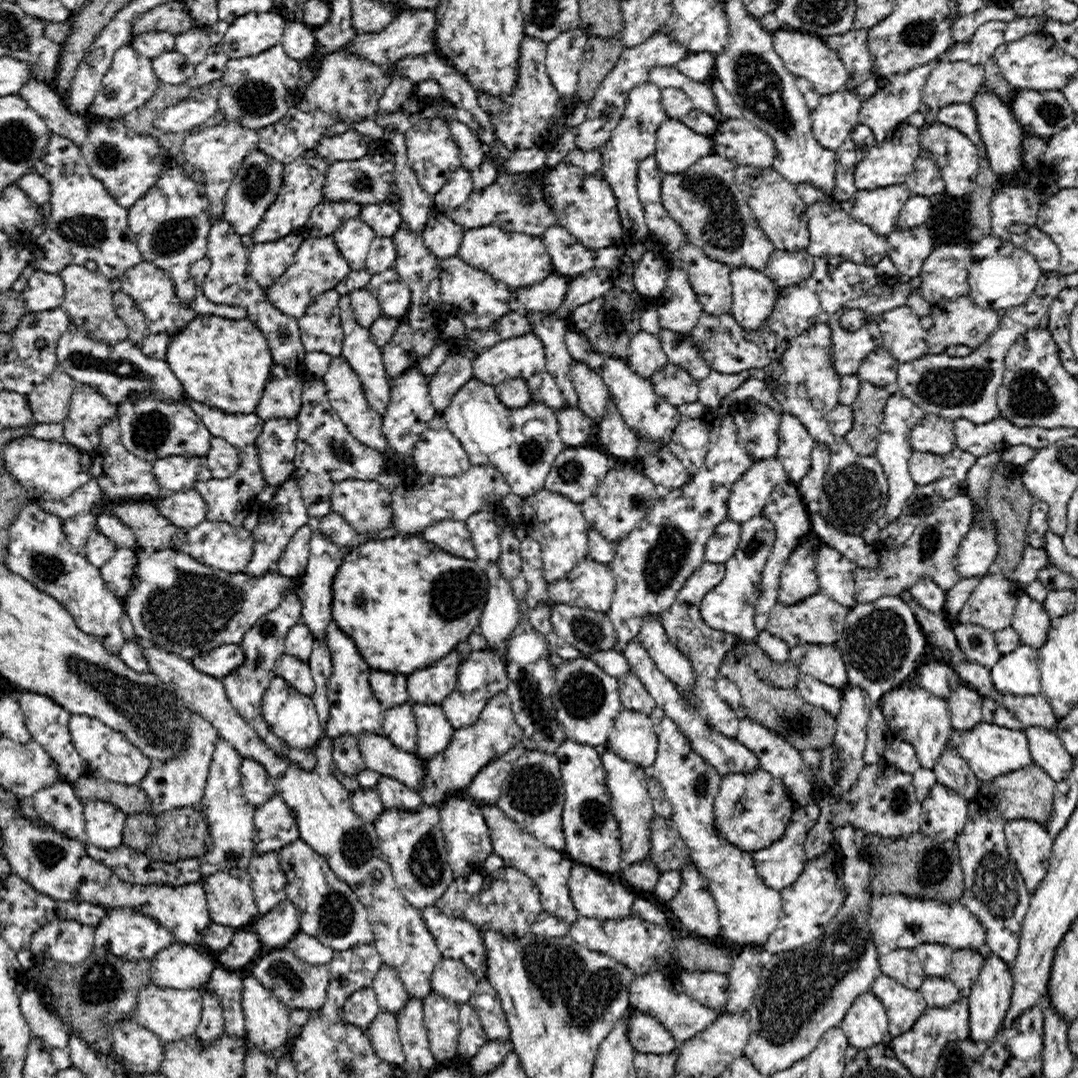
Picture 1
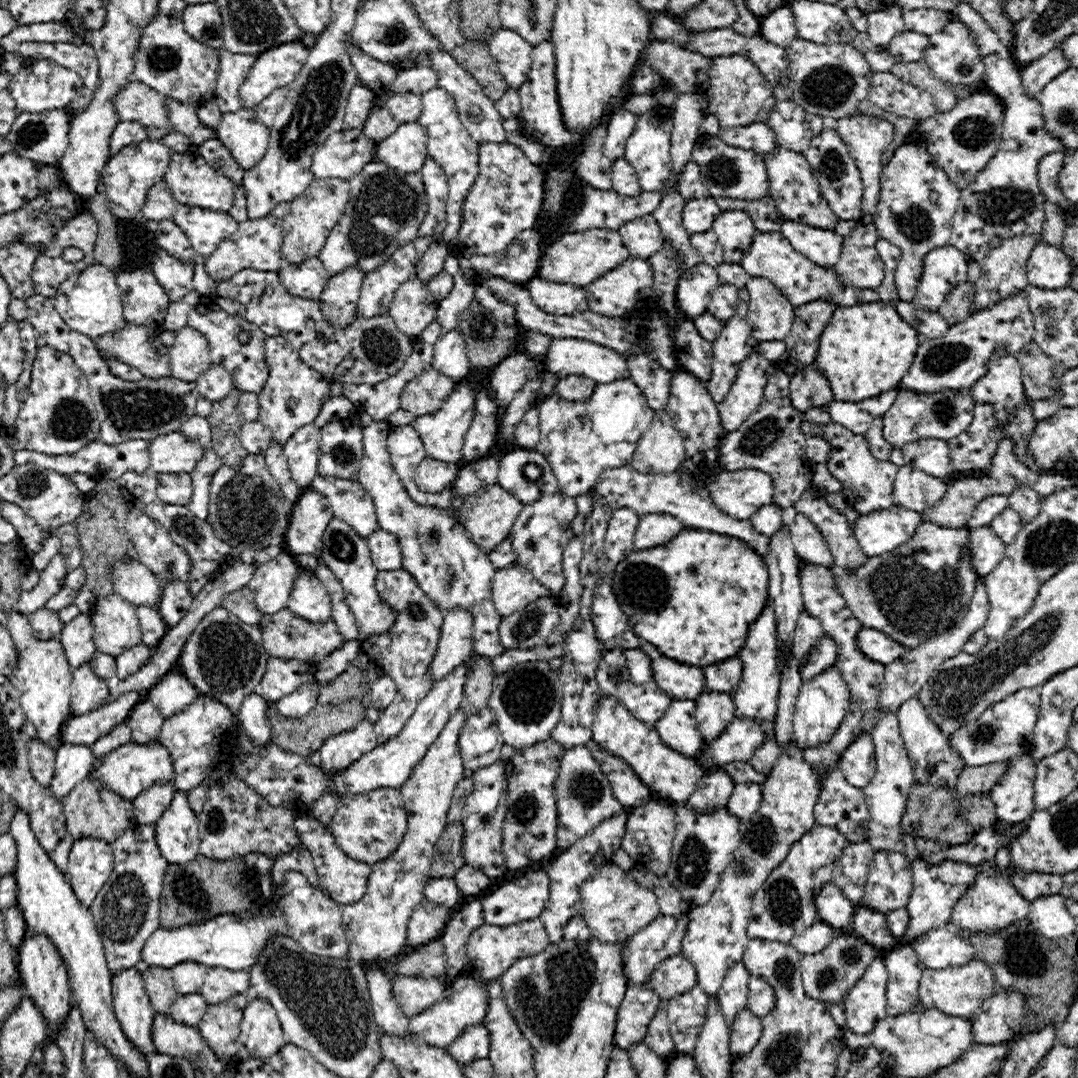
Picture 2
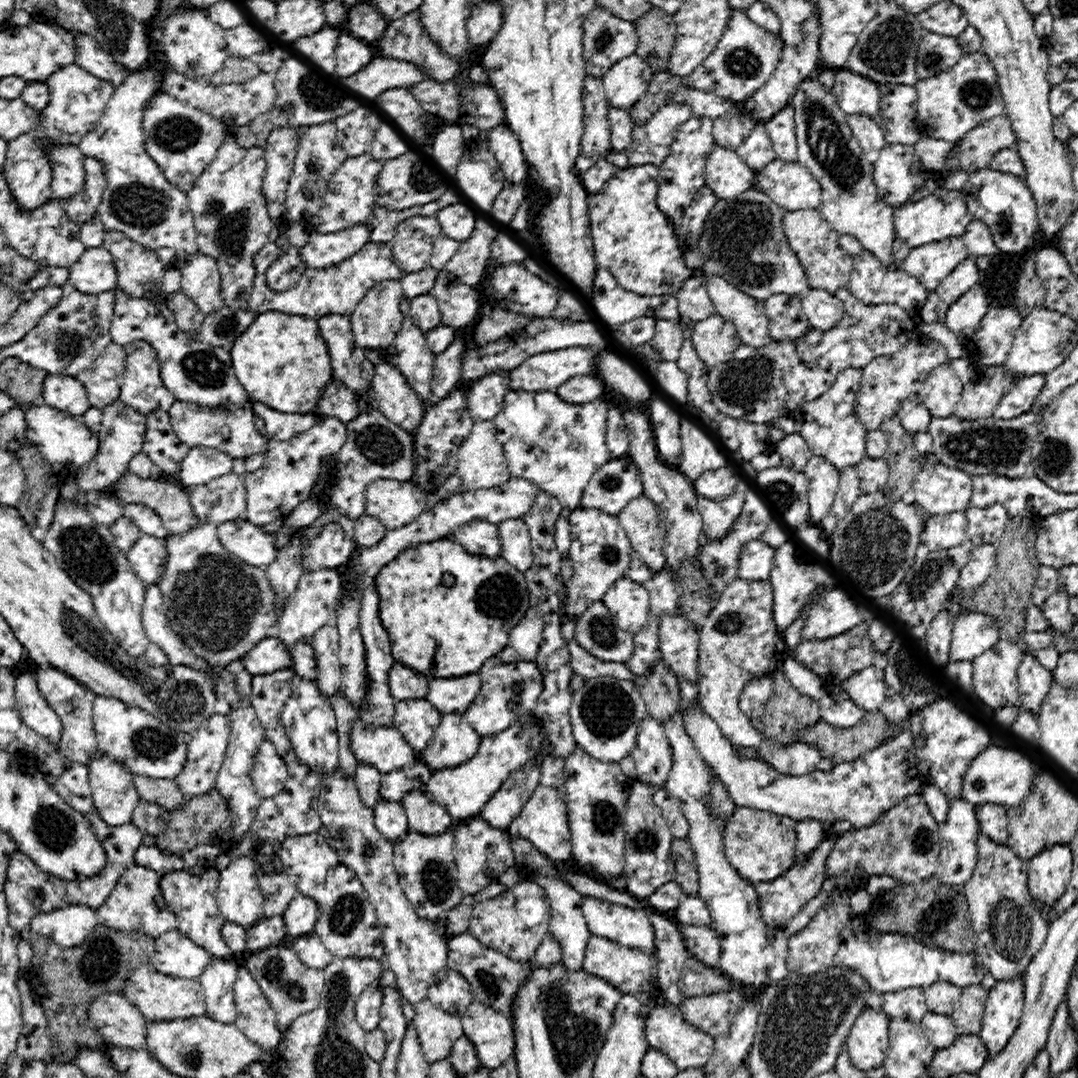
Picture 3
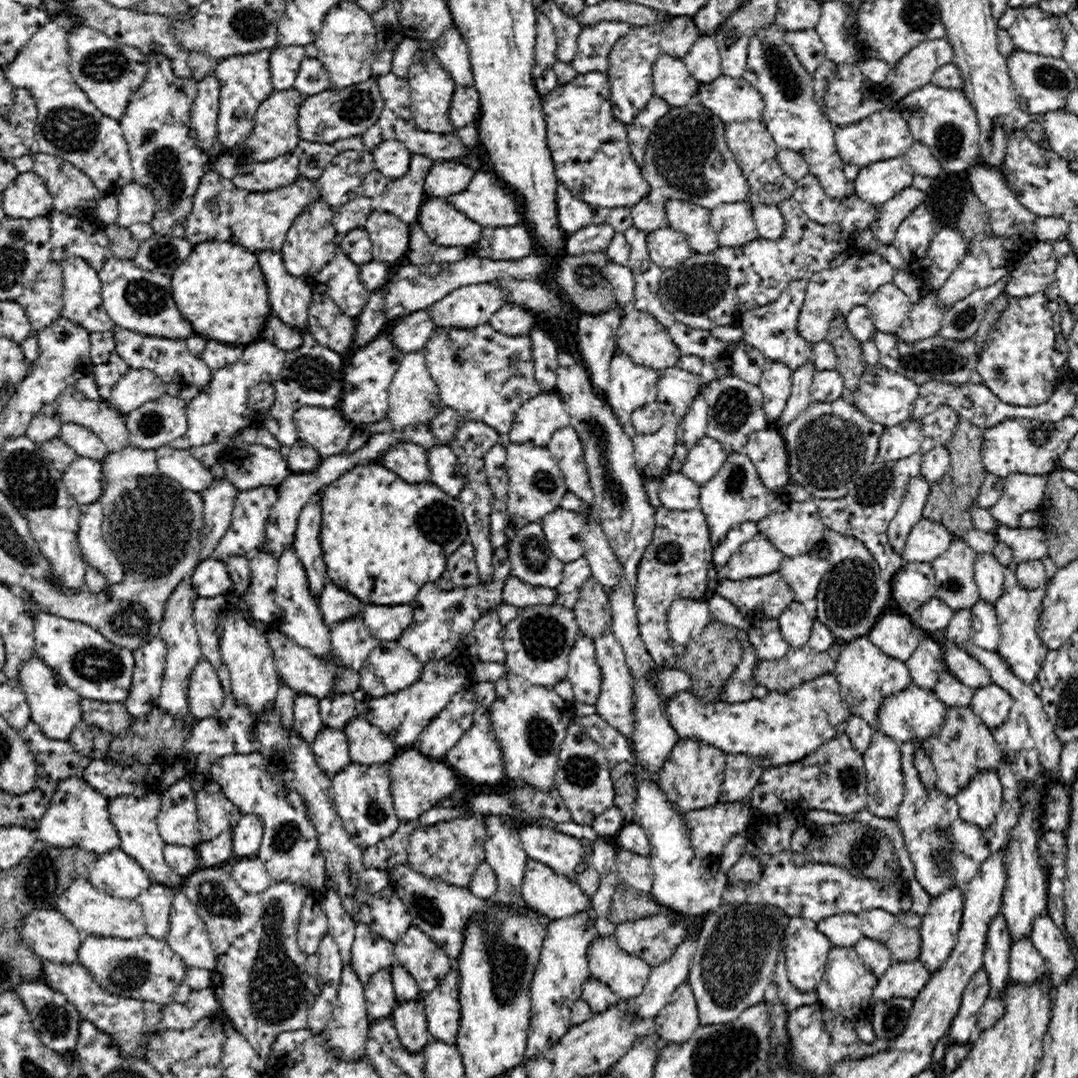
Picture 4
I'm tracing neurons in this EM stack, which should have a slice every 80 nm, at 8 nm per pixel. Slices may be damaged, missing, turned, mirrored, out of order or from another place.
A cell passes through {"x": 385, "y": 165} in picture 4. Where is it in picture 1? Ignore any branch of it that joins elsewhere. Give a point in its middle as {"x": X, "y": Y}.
{"x": 385, "y": 220}

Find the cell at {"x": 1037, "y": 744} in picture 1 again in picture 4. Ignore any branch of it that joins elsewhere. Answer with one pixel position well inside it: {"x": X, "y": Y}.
{"x": 992, "y": 704}

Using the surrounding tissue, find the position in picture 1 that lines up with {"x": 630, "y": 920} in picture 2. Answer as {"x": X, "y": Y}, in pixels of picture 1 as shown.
{"x": 495, "y": 923}

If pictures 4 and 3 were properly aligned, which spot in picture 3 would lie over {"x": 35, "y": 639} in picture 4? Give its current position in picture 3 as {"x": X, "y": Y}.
{"x": 98, "y": 718}

